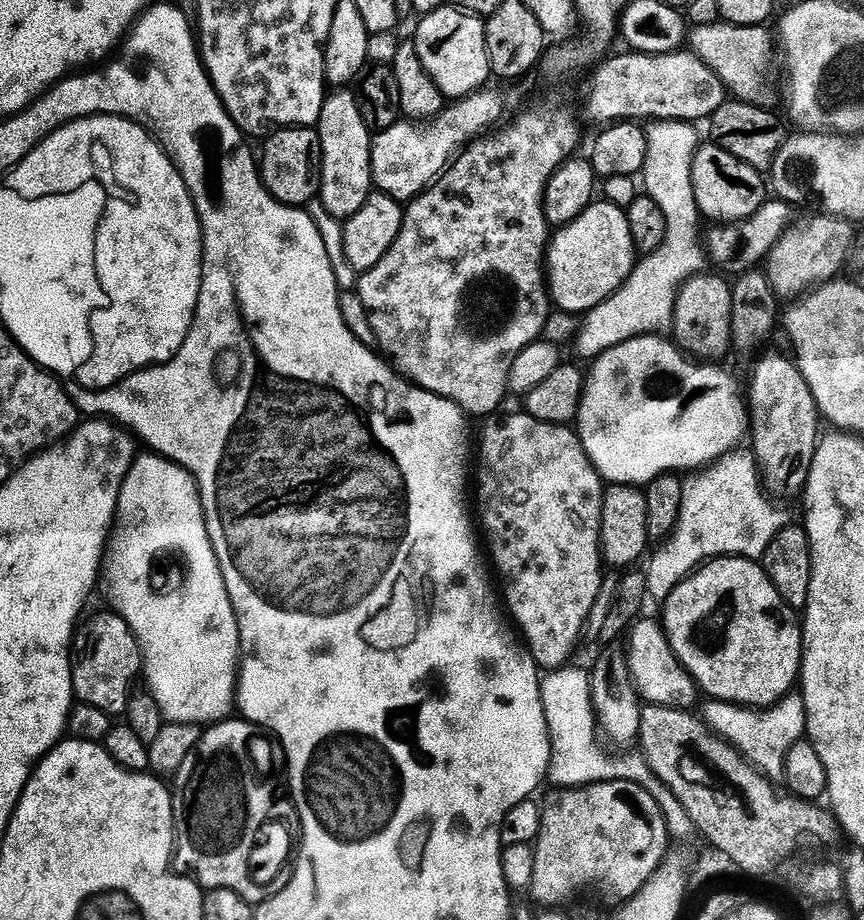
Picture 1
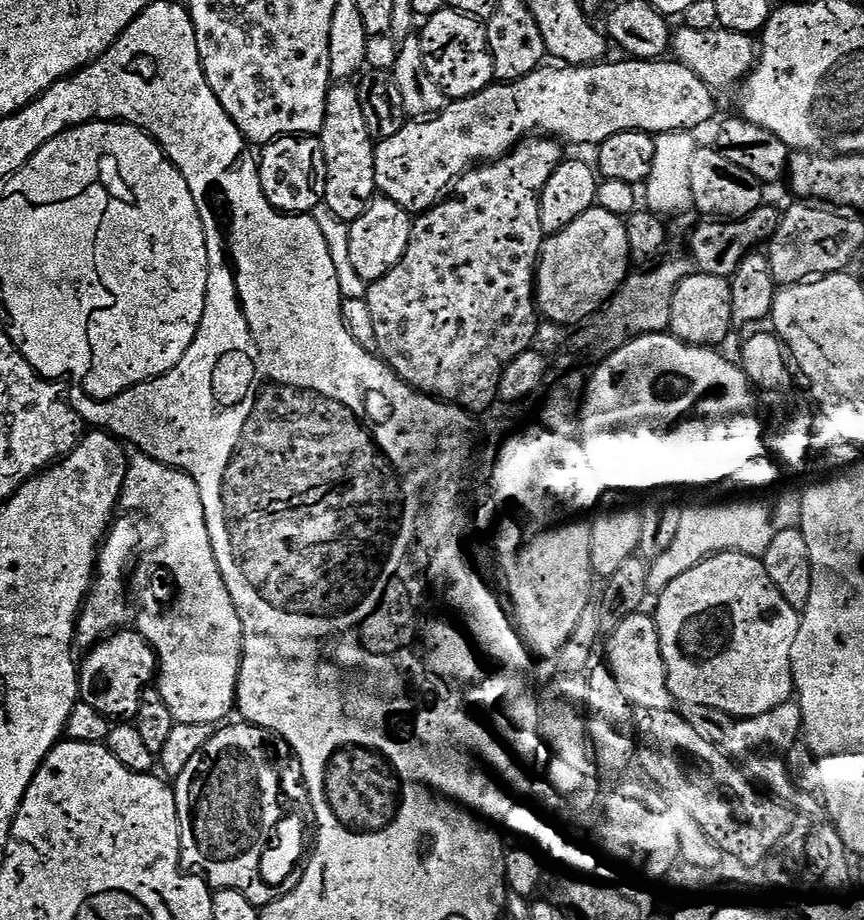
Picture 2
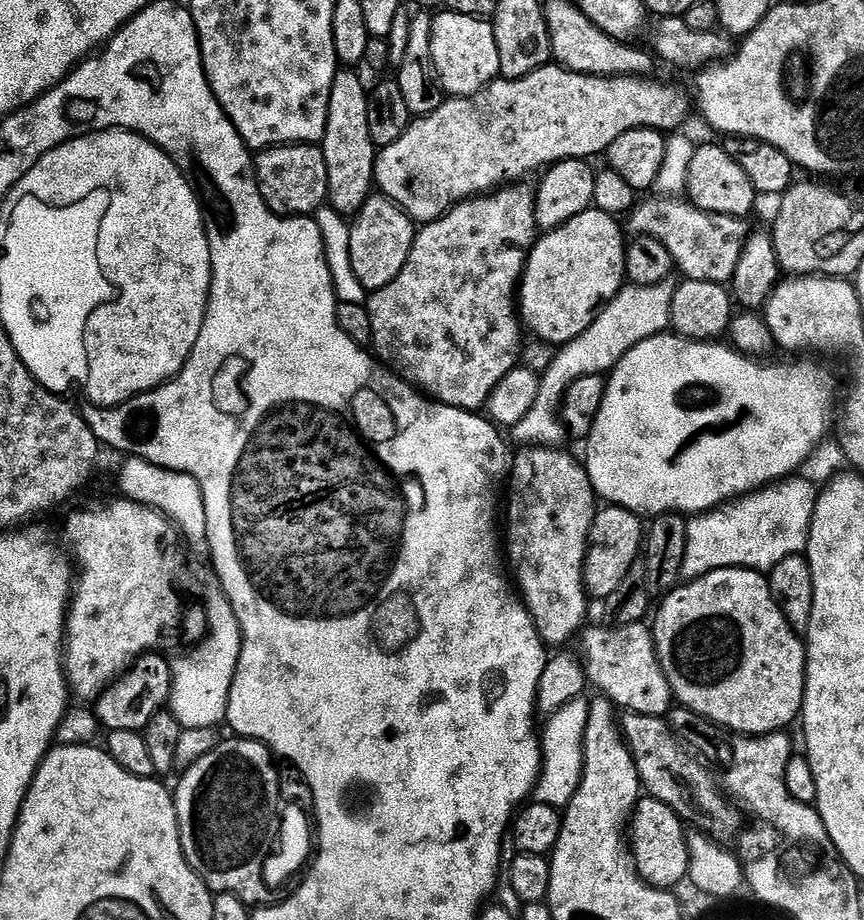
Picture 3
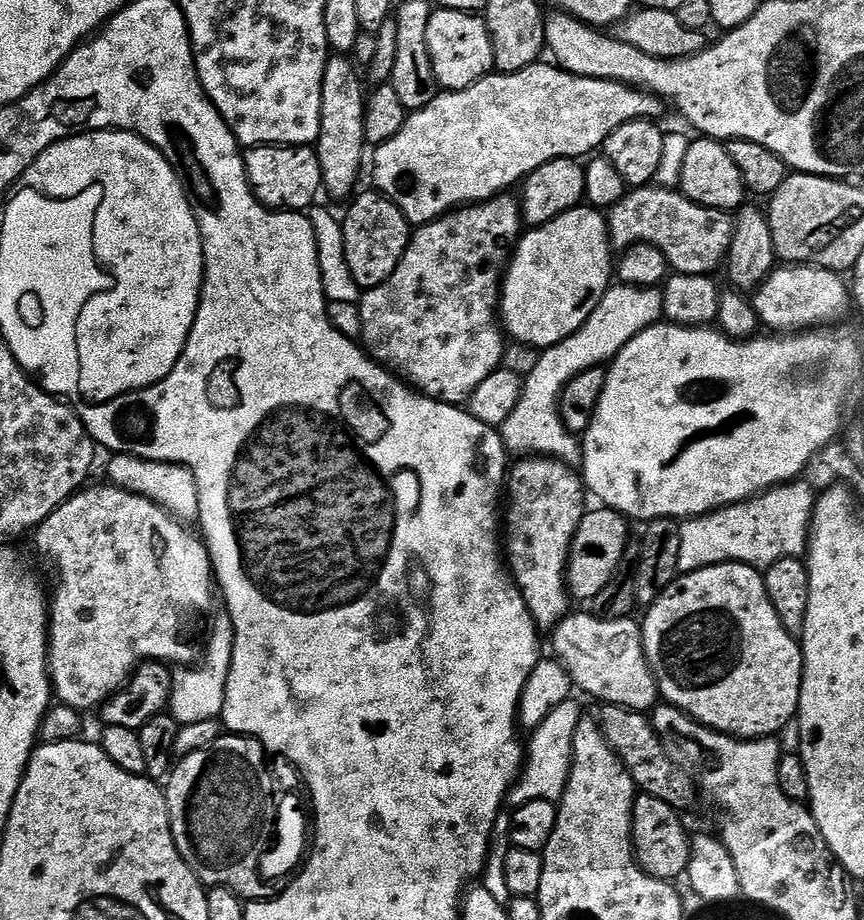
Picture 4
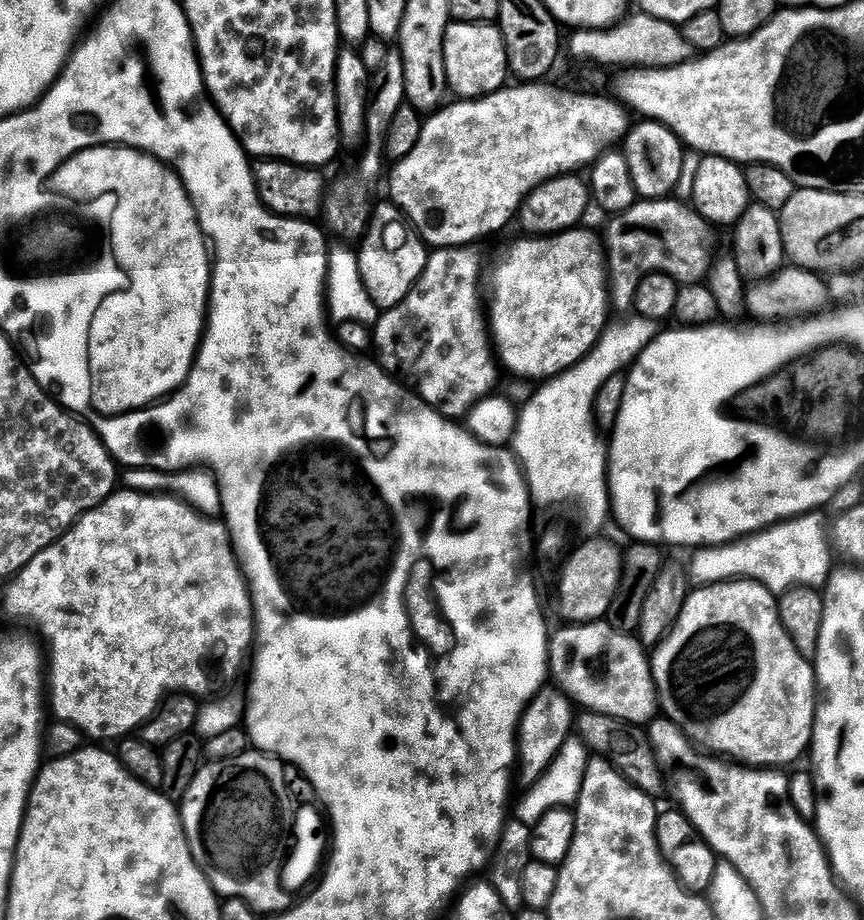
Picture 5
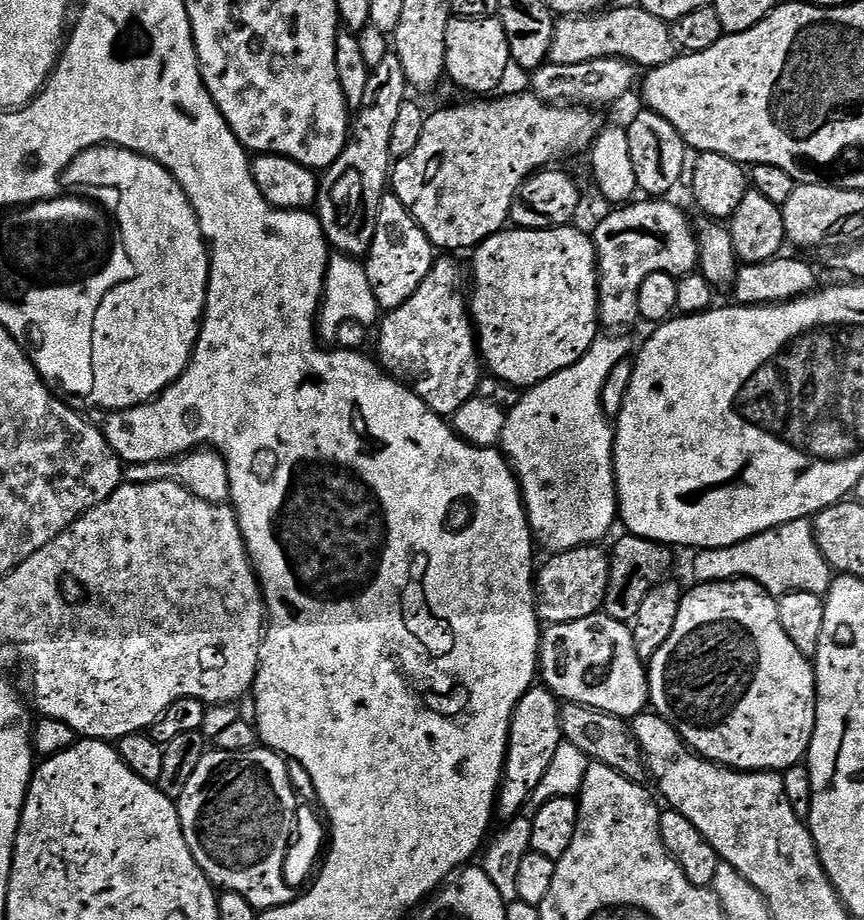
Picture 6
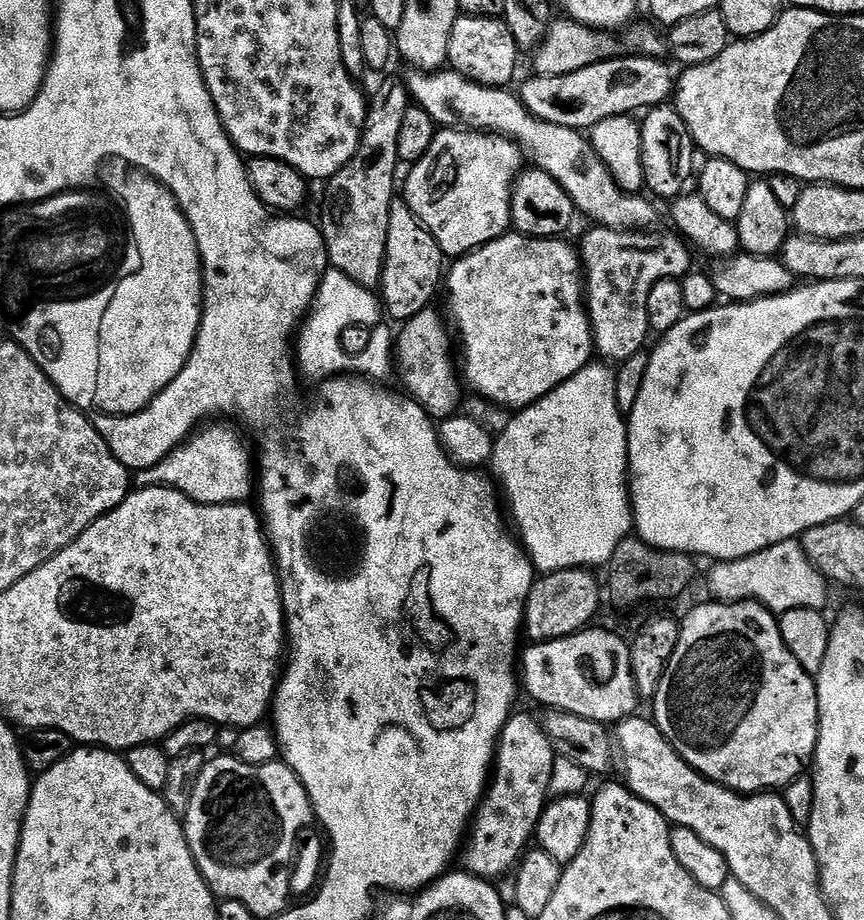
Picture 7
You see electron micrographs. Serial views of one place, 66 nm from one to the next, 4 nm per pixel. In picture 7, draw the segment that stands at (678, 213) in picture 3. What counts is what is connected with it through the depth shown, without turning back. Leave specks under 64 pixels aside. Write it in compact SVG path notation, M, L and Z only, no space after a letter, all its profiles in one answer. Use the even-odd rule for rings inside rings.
M599 226L591 230L593 232L585 234L584 245L579 245L578 251L582 261L582 292L586 297L588 321L592 324L592 343L601 361L628 360L650 336L646 314L650 286L659 280L687 276L694 268L693 253L689 245L671 231ZM600 284L609 284L612 288L600 288Z

